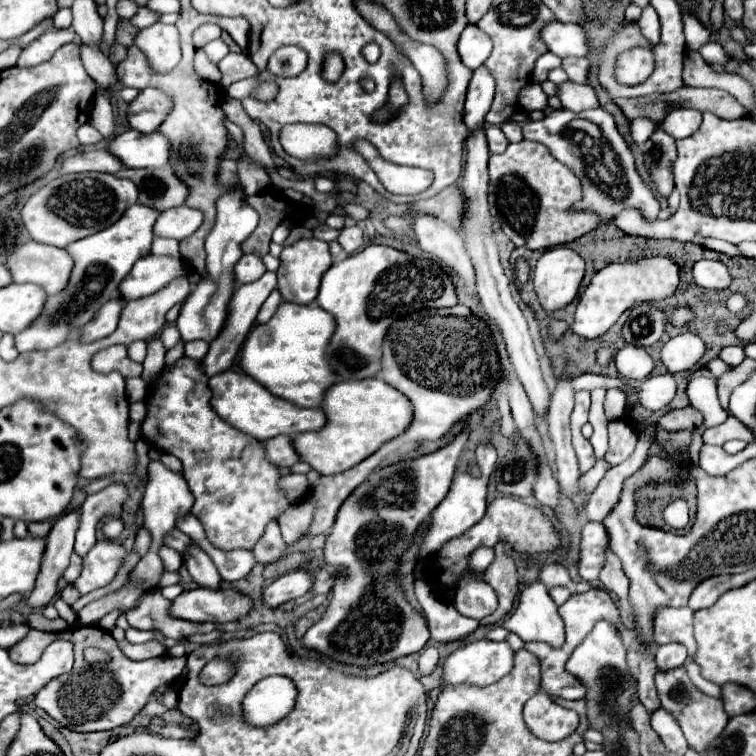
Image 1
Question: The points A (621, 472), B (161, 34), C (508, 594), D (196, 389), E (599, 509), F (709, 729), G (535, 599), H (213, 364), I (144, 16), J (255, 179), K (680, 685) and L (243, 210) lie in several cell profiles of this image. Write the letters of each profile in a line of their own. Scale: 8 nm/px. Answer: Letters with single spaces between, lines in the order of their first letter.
A E
B
C
D
F K
G
H
I
J
L

